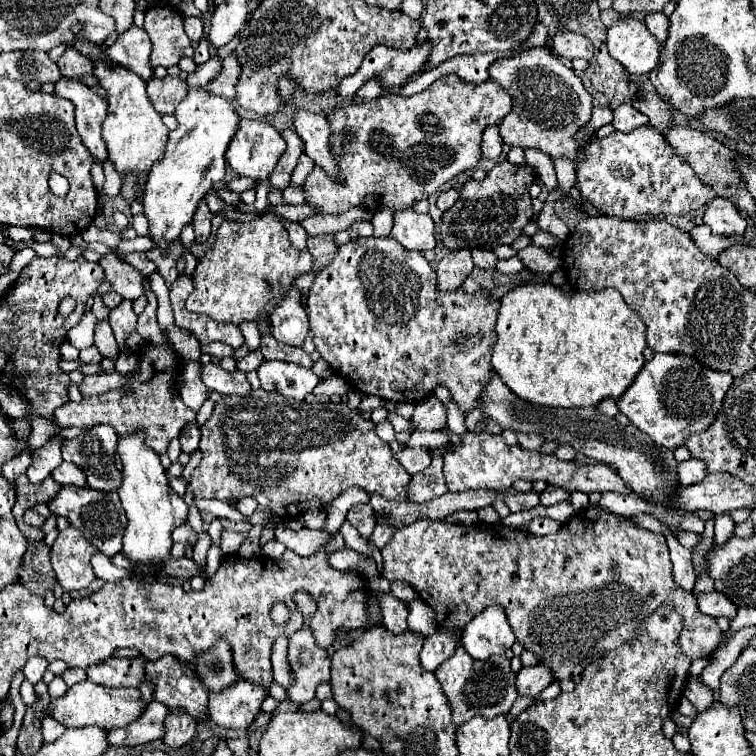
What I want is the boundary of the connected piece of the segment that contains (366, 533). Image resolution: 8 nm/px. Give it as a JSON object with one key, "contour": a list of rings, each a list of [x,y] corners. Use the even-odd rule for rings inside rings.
{"contour":[[[355,504],[351,506],[351,510],[347,512],[347,520],[359,530],[359,534],[369,540],[373,534],[373,528],[377,524],[377,516],[375,510],[369,504]]]}

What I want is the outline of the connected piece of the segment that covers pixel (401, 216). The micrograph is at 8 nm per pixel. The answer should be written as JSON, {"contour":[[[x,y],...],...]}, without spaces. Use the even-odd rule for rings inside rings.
{"contour":[[[403,210],[393,214],[393,230],[391,236],[403,244],[407,250],[427,252],[435,250],[437,236],[435,236],[435,222],[429,214],[417,214],[415,210]]]}

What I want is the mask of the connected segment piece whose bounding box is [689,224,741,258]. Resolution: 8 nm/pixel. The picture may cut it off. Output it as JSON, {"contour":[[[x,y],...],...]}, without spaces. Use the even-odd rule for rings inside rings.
{"contour":[[[705,224],[695,226],[689,234],[691,234],[693,242],[695,242],[695,244],[697,244],[697,246],[705,252],[705,254],[711,254],[713,258],[717,258],[721,250],[731,248],[733,244],[739,244],[739,242],[741,242],[741,238],[725,238],[725,236],[715,236],[715,234],[709,230],[709,226],[705,226]]]}

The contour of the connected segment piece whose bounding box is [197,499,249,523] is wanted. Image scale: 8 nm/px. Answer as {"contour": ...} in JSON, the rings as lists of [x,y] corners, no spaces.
{"contour":[[[199,499],[197,505],[200,511],[207,511],[215,516],[227,518],[235,522],[244,521],[249,523],[249,520],[247,520],[247,518],[249,517],[244,517],[236,509],[231,508],[225,502],[216,499],[211,500]]]}

